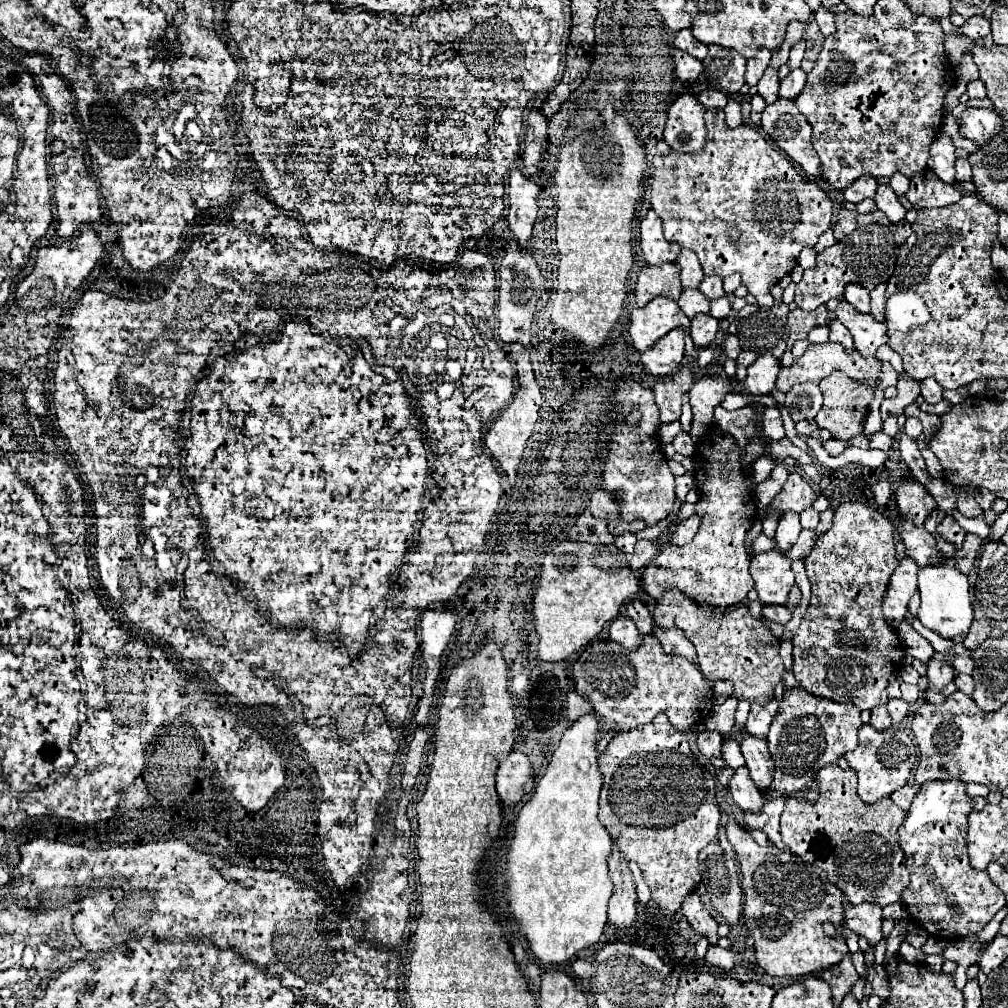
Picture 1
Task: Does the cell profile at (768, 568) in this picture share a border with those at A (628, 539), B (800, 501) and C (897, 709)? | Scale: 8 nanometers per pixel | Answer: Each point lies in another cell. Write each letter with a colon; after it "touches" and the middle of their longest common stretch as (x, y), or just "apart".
A: apart
B: apart
C: apart

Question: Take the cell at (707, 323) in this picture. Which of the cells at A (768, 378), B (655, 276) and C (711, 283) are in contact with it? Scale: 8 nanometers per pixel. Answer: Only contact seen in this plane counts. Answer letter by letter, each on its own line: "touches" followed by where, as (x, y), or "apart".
A: apart
B: apart
C: apart

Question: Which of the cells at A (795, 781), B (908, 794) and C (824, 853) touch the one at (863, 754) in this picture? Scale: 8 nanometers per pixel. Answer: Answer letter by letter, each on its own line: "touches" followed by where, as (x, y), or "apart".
A: touches (858, 740)
B: touches (897, 789)
C: touches (857, 791)

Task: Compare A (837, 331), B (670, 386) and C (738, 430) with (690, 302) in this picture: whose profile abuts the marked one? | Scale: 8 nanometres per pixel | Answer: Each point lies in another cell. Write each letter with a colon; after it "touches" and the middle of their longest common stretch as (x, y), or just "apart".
A: apart
B: apart
C: apart

